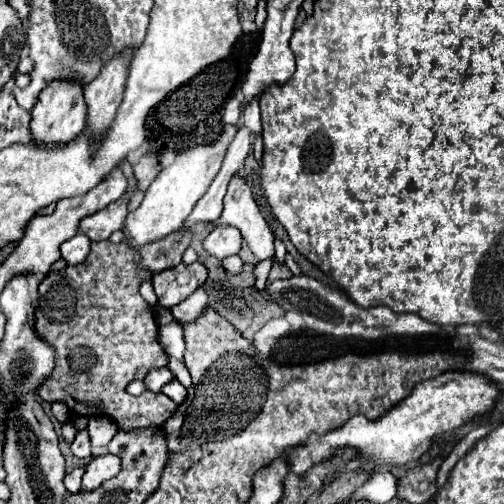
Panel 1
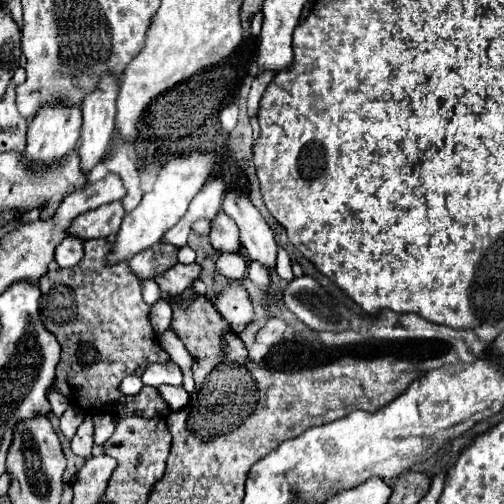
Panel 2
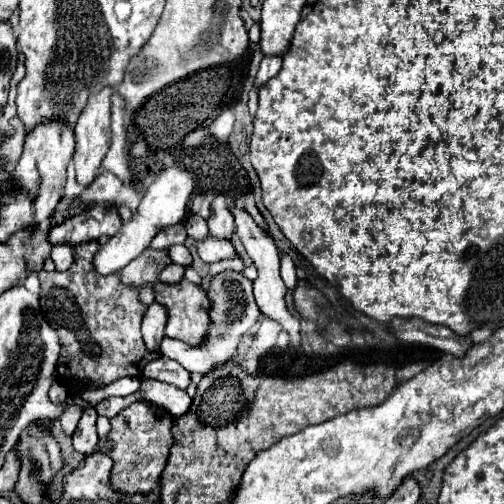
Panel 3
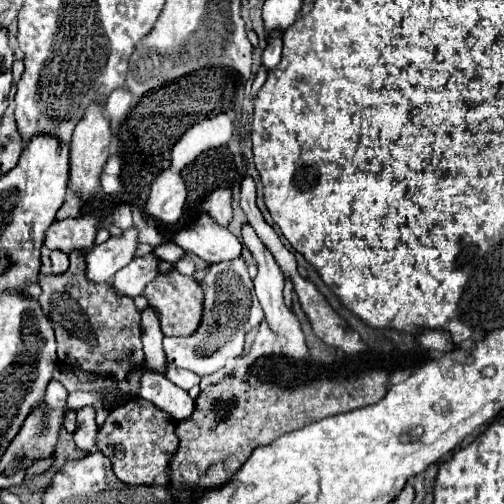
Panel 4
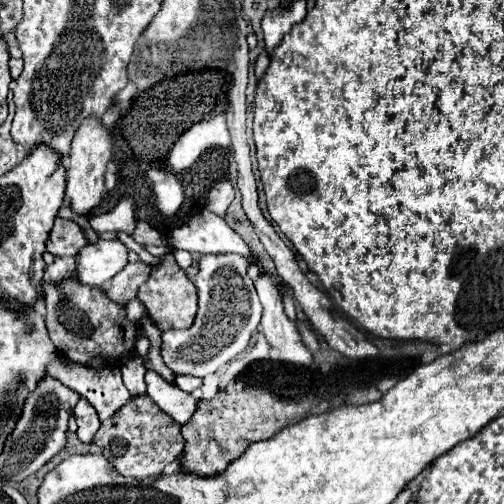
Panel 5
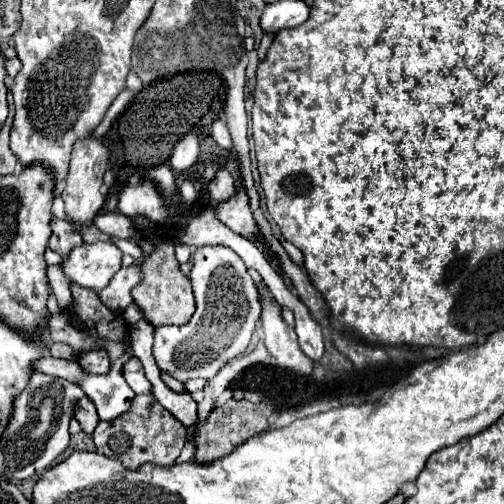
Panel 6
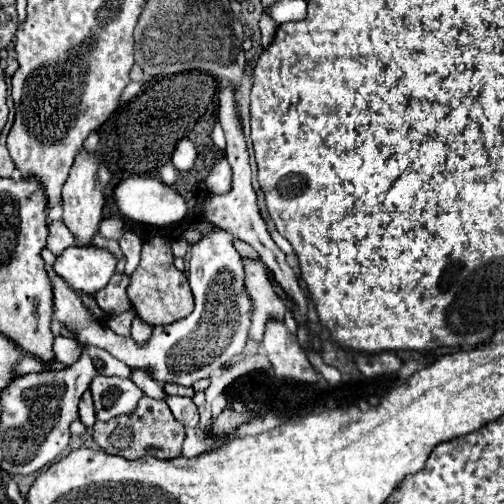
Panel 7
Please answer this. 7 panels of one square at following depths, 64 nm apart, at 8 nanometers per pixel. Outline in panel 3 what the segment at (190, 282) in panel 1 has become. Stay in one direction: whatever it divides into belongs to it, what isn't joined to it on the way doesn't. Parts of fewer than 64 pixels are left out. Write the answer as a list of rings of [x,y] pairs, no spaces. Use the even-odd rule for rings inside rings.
[[[175,263],[170,264],[168,268],[164,268],[164,272],[160,274],[160,280],[166,282],[166,284],[176,284],[182,278],[184,278],[184,268],[180,268]]]

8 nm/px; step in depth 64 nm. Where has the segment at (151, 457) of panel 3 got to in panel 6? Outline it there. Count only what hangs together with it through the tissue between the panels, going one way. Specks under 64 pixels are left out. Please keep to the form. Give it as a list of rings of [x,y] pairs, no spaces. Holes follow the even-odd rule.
[[[136,396],[128,412],[110,422],[98,422],[92,438],[100,454],[120,458],[124,468],[136,470],[144,462],[160,466],[172,464],[186,442],[186,428],[154,396]]]

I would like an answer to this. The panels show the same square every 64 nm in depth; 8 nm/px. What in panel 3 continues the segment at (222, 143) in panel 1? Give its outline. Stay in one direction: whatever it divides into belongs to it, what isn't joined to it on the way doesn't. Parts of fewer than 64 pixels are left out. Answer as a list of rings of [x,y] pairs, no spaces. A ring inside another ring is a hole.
[[[170,166],[170,168],[164,168],[158,178],[148,186],[140,206],[138,206],[138,212],[132,216],[130,222],[126,222],[120,232],[116,236],[112,236],[106,244],[100,246],[100,250],[94,254],[94,270],[100,274],[100,276],[108,276],[108,274],[116,274],[120,272],[126,264],[130,264],[138,254],[142,254],[148,246],[148,242],[152,242],[152,238],[164,230],[166,226],[174,226],[178,224],[184,214],[186,214],[186,204],[194,192],[194,186],[196,186],[196,180],[194,180],[194,174],[188,172],[184,166]]]

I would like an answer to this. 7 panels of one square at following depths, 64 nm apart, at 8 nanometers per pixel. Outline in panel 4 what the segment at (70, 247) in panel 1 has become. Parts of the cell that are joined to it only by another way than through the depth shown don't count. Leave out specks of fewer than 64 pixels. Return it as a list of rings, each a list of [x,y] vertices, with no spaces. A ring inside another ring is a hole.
[[[50,252],[50,260],[52,260],[52,274],[64,274],[70,266],[68,256],[64,252]]]

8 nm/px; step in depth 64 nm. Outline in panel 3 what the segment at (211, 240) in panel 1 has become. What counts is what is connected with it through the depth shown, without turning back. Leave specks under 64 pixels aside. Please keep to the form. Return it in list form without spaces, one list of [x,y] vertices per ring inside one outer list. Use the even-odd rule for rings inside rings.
[[[216,194],[210,206],[210,218],[208,218],[210,234],[212,236],[222,236],[222,238],[232,238],[234,234],[234,216],[228,206],[228,198],[224,194]]]

